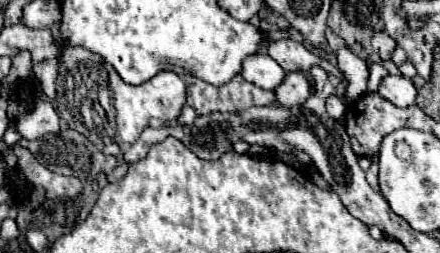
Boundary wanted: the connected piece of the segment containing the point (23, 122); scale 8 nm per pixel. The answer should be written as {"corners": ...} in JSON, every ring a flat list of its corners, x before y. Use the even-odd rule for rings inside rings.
{"corners":[[38,93,34,111,18,117,18,131,24,139,38,139,46,133,60,133,60,119,44,93]]}

